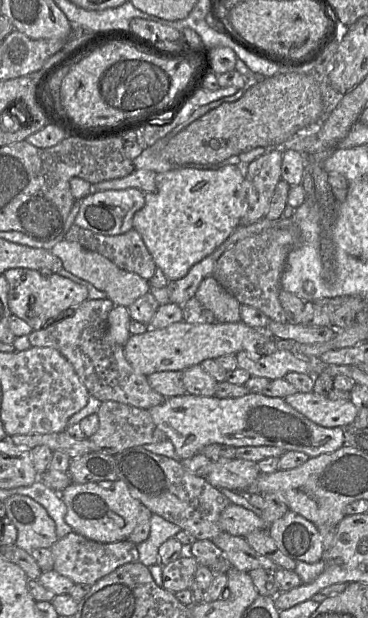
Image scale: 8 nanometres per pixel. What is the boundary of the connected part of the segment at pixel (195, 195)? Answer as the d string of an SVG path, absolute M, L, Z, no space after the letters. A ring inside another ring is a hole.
M240 162L238 165L226 165L214 171L184 168L156 174L155 190L145 193L144 206L133 216L133 229L140 234L156 264L156 267L163 271L168 281L184 277L194 264L200 262L204 257L212 254L230 236L235 228L241 224L242 218L246 212L246 179L244 177L244 168L245 164Z

